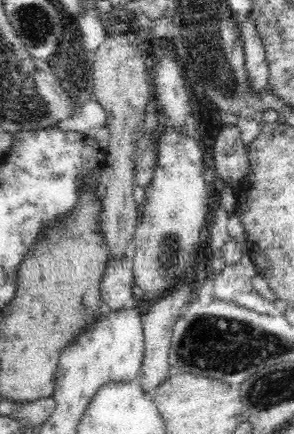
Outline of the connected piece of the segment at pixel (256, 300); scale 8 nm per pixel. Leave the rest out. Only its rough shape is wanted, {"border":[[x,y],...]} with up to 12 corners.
{"border":[[250,254],[211,280],[219,299],[260,314],[274,303],[251,286],[257,266]]}

